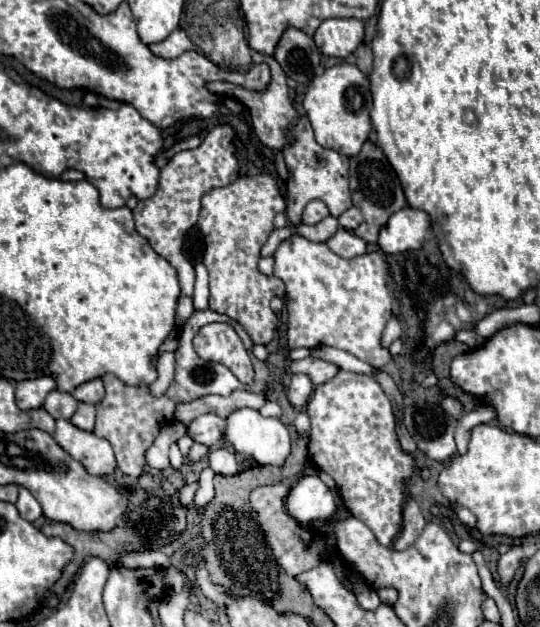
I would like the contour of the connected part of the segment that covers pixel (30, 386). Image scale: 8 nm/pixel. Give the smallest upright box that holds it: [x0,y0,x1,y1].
[16,376,56,410]

